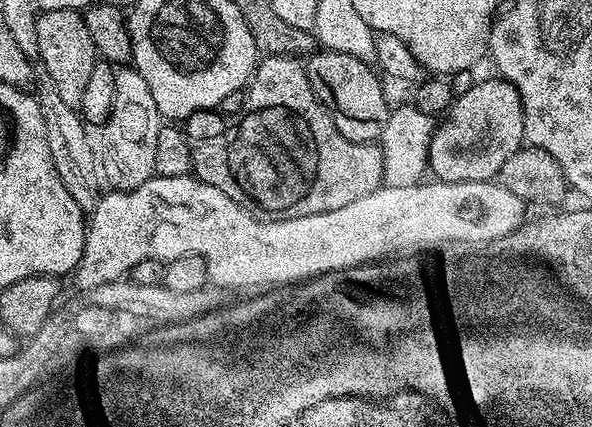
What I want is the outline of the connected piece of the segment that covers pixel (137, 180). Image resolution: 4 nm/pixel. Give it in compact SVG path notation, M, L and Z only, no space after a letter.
M133 67L118 68L114 77L110 119L102 126L99 142L99 165L110 188L116 192L131 192L156 174L154 151L157 147L157 131L162 124L163 119L144 77Z

